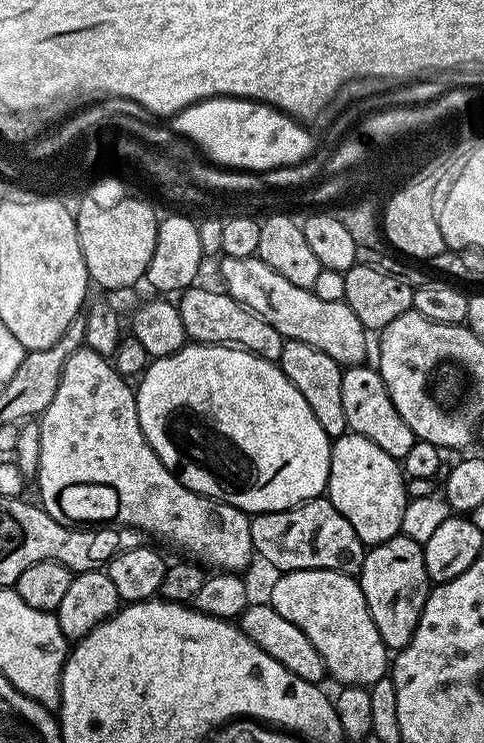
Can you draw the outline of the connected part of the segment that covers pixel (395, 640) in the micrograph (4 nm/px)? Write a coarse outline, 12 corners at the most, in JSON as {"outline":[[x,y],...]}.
{"outline":[[371,545],[358,579],[389,650],[414,638],[430,591],[424,545]]}

